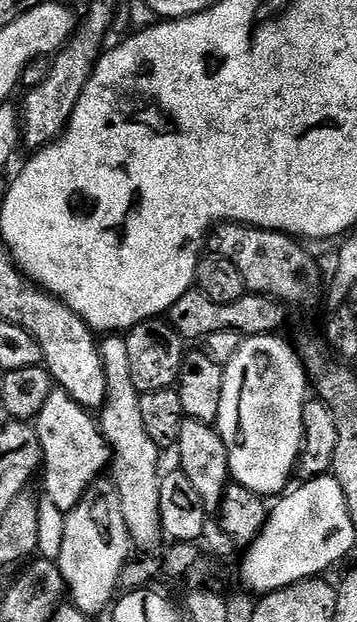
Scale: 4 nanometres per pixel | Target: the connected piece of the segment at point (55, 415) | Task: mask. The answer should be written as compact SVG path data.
M51 394L49 401L37 416L37 424L39 423L39 433L43 437L41 445L44 449L41 479L47 482L48 497L63 510L63 513L67 513L84 498L88 488L98 480L95 478L102 471L108 470L113 451L96 416L76 403L74 398L67 396L66 399L59 394Z

